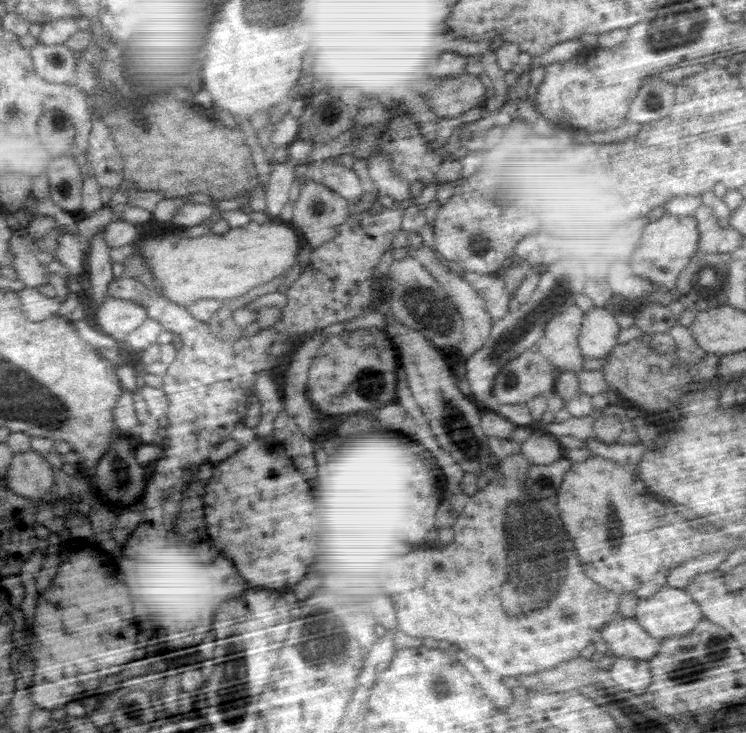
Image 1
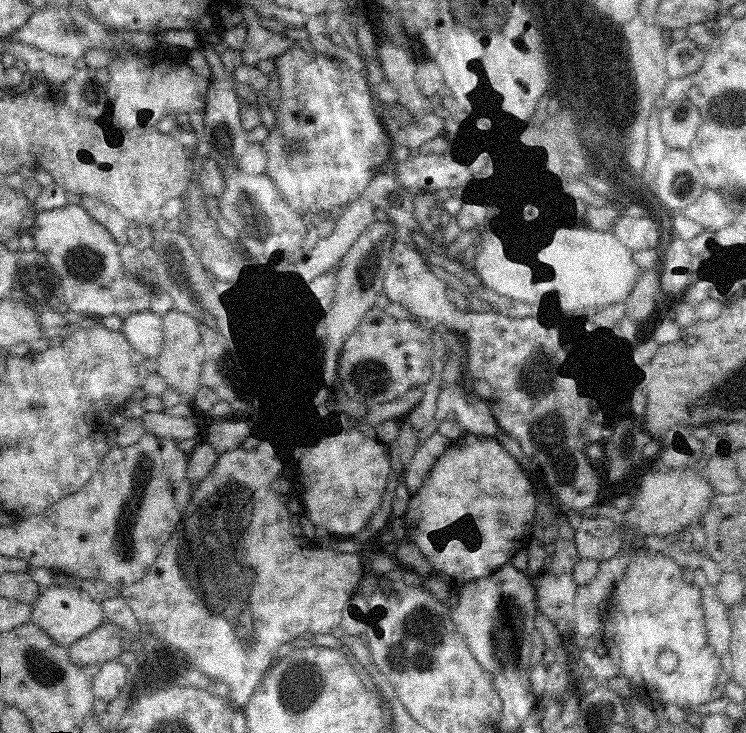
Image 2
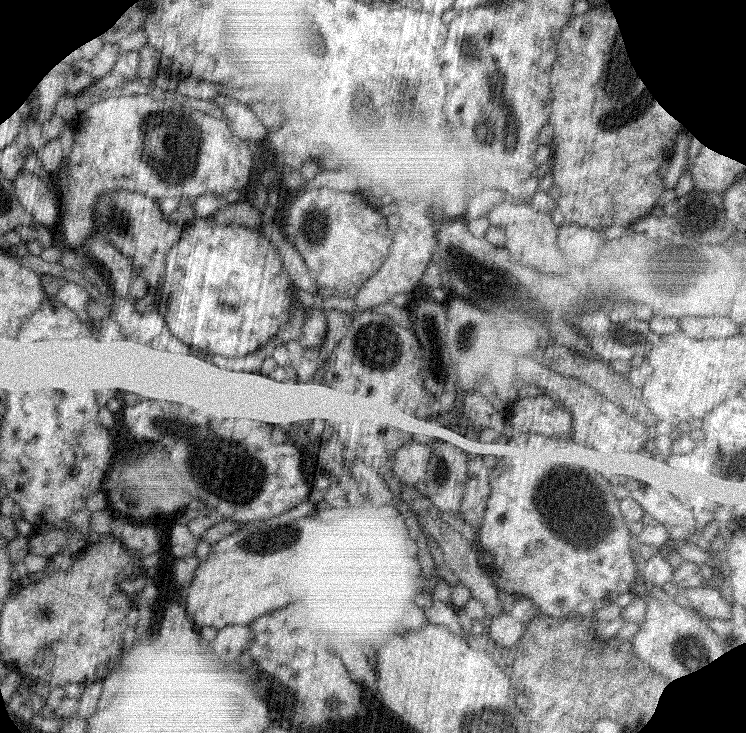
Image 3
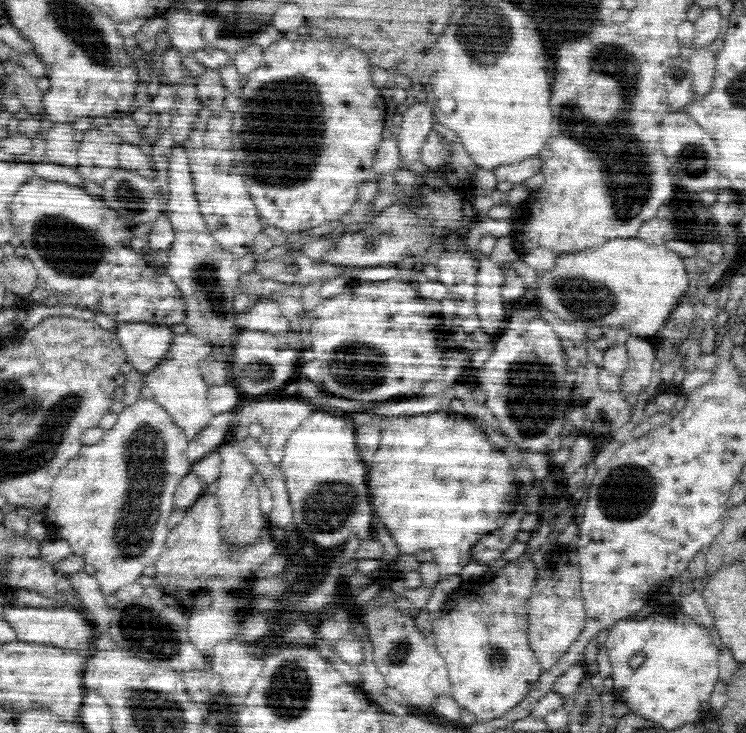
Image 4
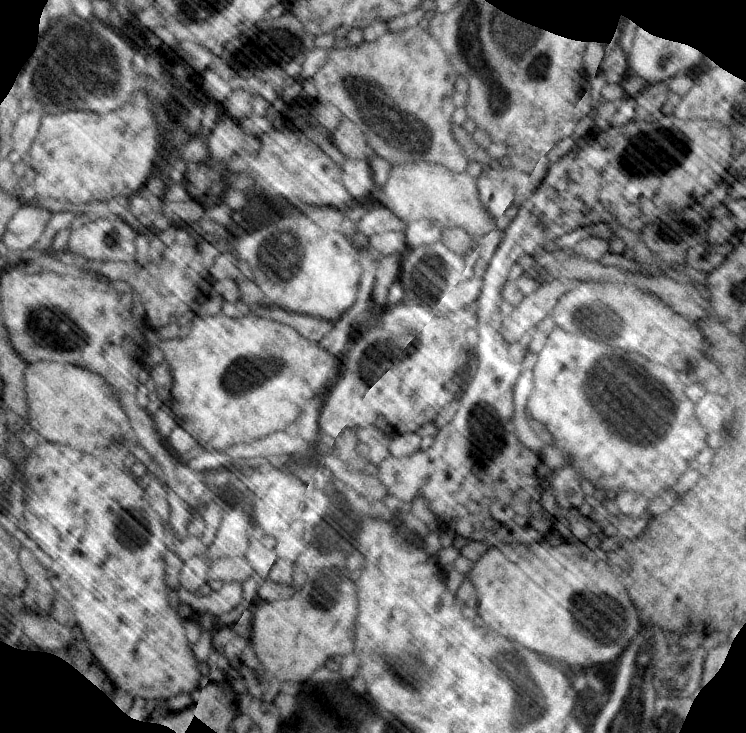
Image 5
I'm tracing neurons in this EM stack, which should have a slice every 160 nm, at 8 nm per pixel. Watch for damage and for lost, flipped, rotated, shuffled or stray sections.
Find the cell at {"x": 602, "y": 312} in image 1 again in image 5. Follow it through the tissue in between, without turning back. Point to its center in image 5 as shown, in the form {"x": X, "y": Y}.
{"x": 504, "y": 191}

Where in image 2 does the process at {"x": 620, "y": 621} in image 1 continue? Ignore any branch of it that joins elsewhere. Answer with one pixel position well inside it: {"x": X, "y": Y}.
{"x": 104, "y": 645}

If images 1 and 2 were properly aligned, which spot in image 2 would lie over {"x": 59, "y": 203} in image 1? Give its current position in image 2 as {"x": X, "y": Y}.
{"x": 686, "y": 203}

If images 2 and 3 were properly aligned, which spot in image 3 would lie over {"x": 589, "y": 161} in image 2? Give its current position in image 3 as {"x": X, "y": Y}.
{"x": 319, "y": 665}

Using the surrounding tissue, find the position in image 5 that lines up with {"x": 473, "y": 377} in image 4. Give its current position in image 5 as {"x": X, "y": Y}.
{"x": 305, "y": 458}

